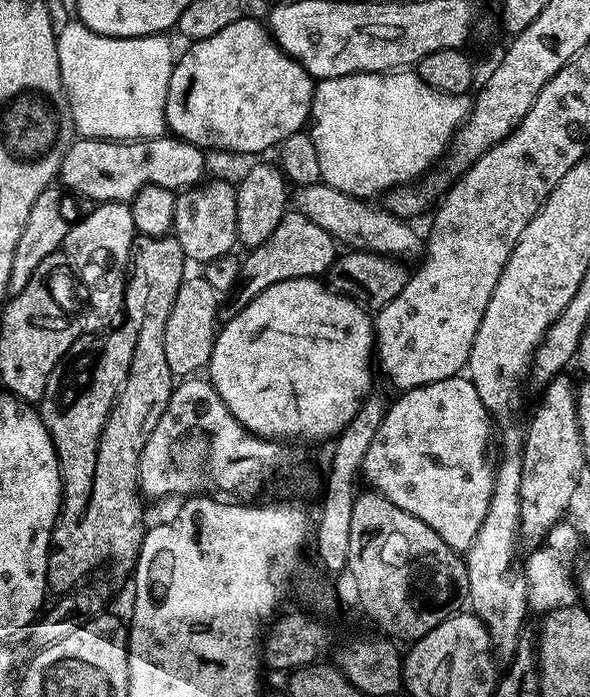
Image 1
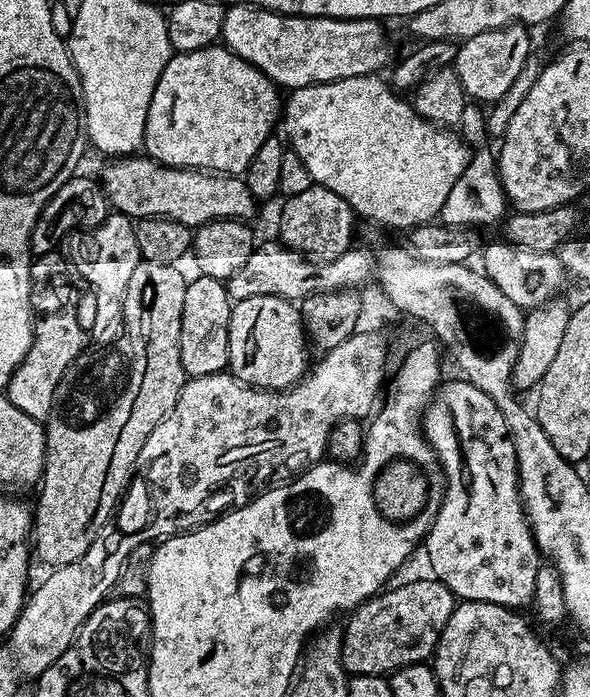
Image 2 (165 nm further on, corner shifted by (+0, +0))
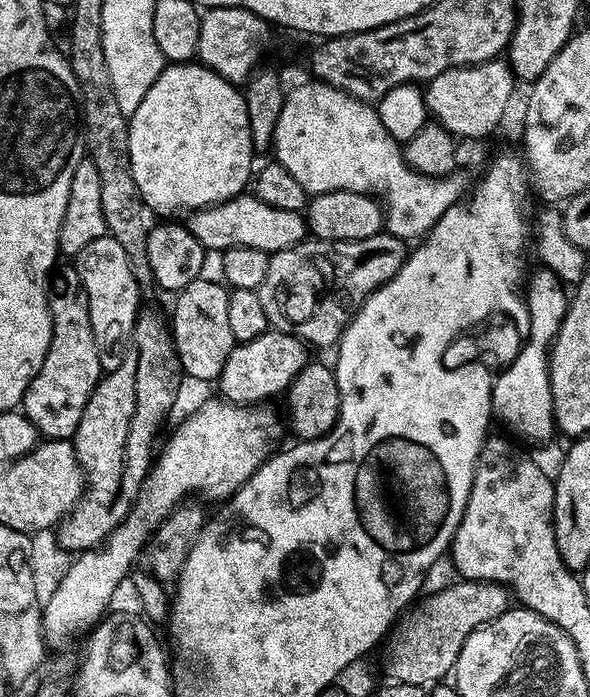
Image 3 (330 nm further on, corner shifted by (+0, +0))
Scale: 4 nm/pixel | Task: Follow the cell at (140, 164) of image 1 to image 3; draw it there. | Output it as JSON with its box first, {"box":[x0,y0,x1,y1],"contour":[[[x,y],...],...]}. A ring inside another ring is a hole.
{"box":[186,194,309,254],"contour":[[[241,194],[209,208],[197,208],[187,217],[186,227],[209,253],[223,254],[234,246],[250,246],[269,254],[300,244],[309,235],[305,217],[294,210],[266,206],[255,194]]]}

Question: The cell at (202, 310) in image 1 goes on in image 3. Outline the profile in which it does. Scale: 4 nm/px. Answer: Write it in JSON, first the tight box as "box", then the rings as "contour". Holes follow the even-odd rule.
{"box":[170,278,238,381],"contour":[[[201,278],[190,282],[190,286],[186,286],[175,297],[176,305],[172,308],[172,316],[170,312],[170,331],[185,377],[219,381],[222,366],[226,366],[226,358],[230,358],[238,343],[234,338],[234,330],[230,330],[228,293],[229,289],[223,283],[215,284],[212,280]]]}

